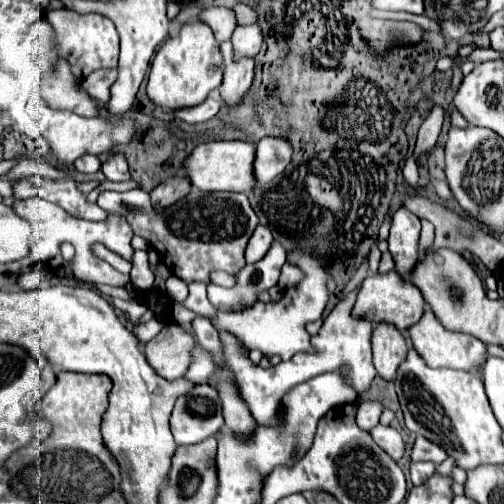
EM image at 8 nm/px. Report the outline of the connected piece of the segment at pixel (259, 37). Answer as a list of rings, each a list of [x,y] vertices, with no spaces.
[[[243,25],[237,27],[231,35],[231,43],[233,43],[233,53],[235,59],[243,59],[243,57],[255,57],[261,49],[263,43],[263,33],[259,29],[259,25]]]

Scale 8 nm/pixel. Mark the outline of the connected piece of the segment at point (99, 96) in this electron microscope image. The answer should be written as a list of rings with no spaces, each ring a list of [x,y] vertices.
[[[99,69],[99,71],[95,71],[95,73],[91,73],[89,77],[83,79],[83,89],[97,103],[107,105],[109,87],[115,83],[115,79],[117,79],[117,69]]]

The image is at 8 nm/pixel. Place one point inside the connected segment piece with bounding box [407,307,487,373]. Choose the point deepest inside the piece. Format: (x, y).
(440, 348)

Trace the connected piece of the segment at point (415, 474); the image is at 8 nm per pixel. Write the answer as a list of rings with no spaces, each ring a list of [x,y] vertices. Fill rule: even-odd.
[[[419,461],[419,463],[411,465],[411,481],[413,481],[413,485],[425,483],[433,473],[435,473],[435,463],[433,461]]]

